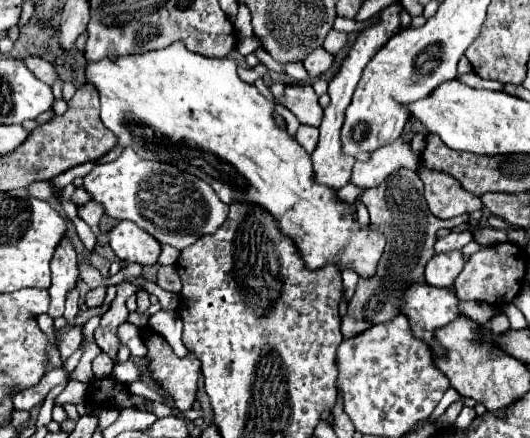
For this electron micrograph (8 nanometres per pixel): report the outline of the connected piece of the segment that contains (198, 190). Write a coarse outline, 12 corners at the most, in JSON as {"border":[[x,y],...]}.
{"border":[[139,160],[97,164],[83,188],[113,218],[183,250],[229,206],[201,178]]}

